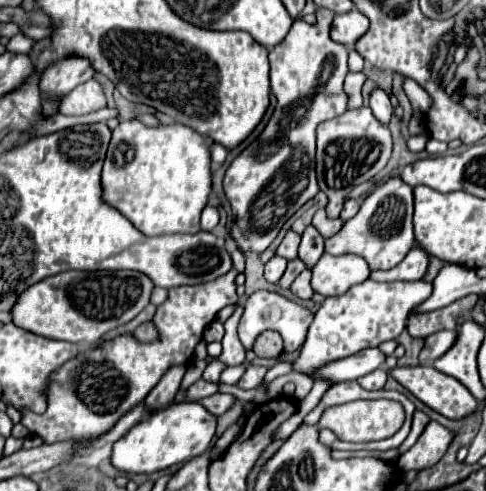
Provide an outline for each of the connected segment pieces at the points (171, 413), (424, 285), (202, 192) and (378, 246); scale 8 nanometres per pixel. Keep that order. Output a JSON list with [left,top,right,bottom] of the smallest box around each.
[[111,401,217,473],[295,279,433,373],[101,119,211,237],[325,177,415,269]]

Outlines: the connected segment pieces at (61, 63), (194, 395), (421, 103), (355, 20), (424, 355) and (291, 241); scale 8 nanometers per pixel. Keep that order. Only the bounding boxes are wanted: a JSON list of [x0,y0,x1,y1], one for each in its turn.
[[39,55,97,115],[187,379,217,399],[403,79,433,117],[331,9,369,45],[419,331,457,363],[277,231,299,261]]

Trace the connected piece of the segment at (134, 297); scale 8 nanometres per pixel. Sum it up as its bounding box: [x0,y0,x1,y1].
[11,271,155,347]

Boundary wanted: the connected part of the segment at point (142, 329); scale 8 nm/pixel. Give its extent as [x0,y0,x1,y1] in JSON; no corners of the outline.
[133,321,157,343]

